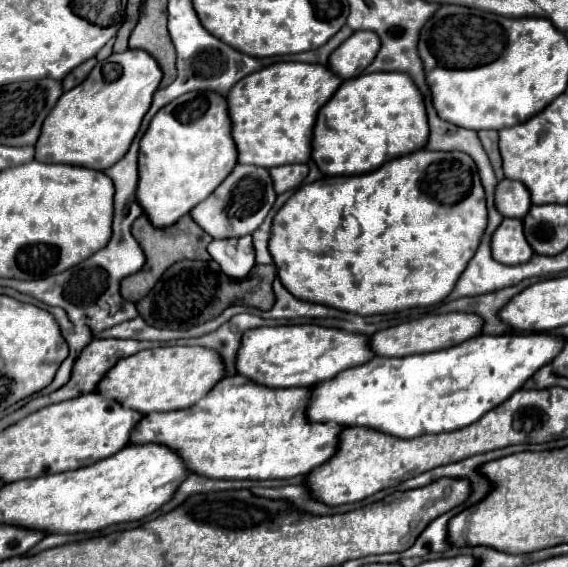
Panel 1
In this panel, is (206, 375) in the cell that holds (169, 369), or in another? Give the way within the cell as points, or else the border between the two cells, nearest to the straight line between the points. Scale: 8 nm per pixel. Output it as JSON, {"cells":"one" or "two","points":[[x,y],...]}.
{"cells":"one","points":[[213,370],[208,376]]}

